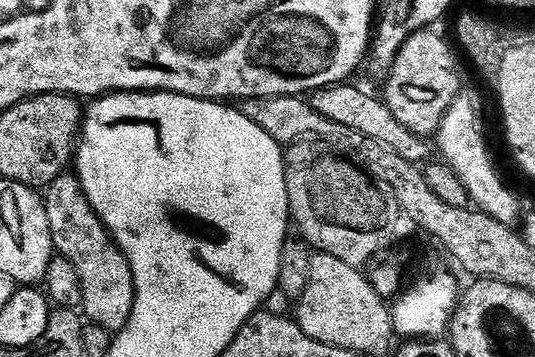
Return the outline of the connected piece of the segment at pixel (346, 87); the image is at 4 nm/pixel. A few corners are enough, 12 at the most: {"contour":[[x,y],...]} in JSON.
{"contour":[[336,84],[309,98],[315,111],[405,160],[429,159],[380,97]]}

